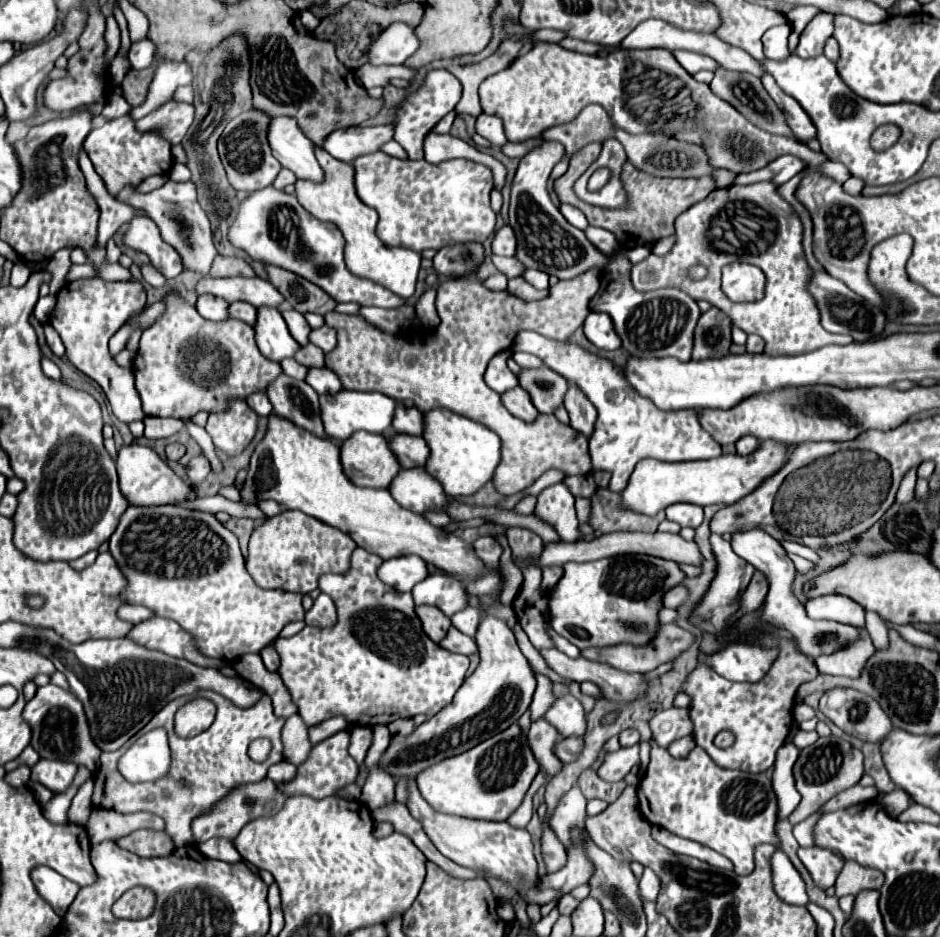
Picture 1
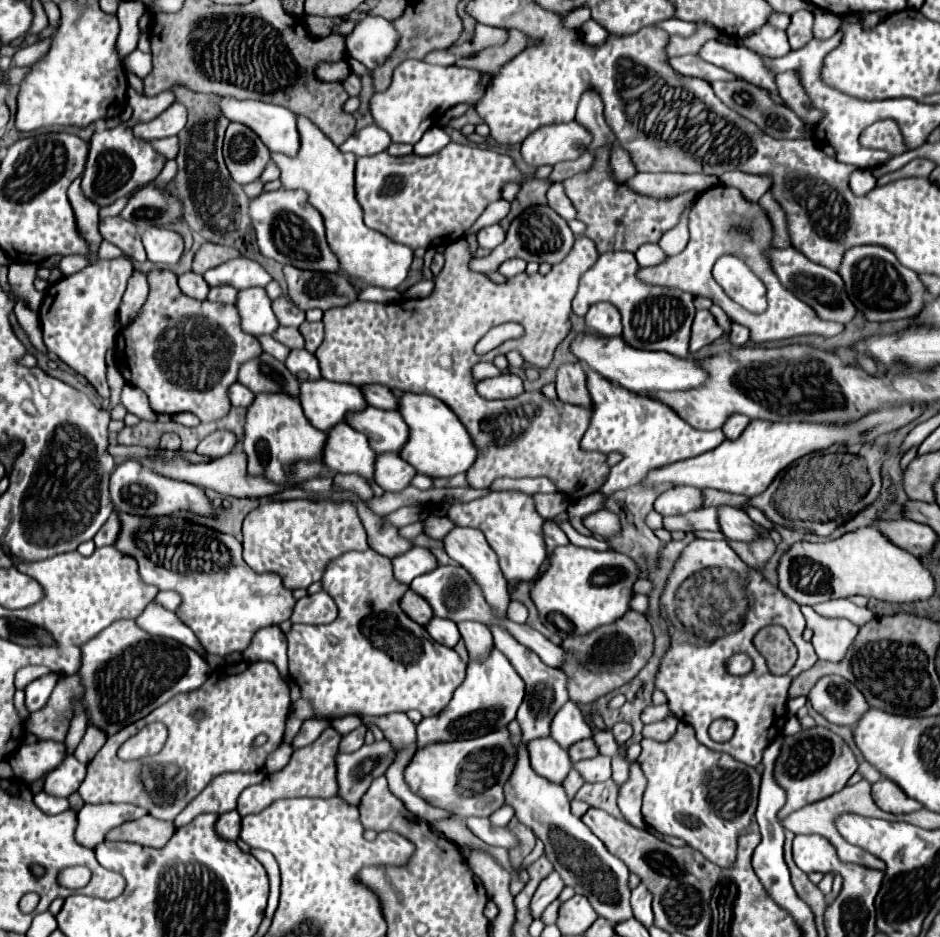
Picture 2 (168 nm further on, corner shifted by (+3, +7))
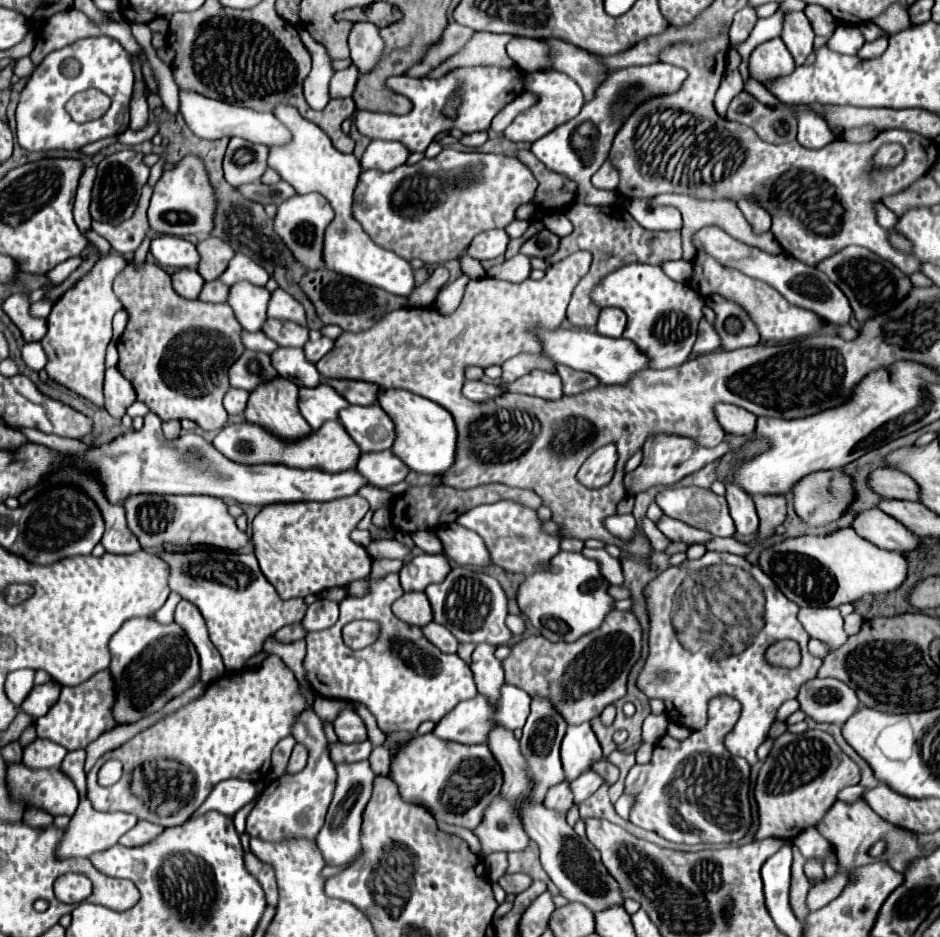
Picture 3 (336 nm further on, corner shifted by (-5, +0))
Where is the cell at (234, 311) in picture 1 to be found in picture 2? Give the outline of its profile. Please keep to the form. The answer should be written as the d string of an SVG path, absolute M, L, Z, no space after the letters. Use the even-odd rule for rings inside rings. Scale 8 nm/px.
M214 286L208 292L208 300L210 302L222 302L222 304L234 304L236 302L236 294L238 294L236 288L230 288L230 286Z

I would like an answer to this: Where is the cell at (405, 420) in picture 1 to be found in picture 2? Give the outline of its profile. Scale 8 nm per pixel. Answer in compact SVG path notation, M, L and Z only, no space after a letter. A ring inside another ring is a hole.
M364 384L360 388L362 388L362 392L366 392L366 402L370 406L376 406L376 408L382 408L382 410L396 410L398 408L396 396L386 386Z

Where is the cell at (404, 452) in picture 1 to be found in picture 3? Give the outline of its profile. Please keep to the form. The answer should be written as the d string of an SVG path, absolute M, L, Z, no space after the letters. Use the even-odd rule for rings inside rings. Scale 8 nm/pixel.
M352 405L342 411L340 421L364 453L386 451L394 445L394 423L380 405Z

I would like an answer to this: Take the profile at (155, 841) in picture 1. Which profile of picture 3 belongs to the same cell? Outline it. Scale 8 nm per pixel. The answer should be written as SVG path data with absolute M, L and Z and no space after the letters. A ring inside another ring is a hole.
M140 821L134 829L130 829L126 835L122 835L122 839L118 843L124 847L140 847L140 845L152 843L162 833L164 833L162 825L154 825L150 821Z

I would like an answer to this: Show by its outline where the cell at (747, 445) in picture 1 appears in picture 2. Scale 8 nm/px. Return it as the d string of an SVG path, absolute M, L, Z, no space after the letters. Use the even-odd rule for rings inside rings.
M734 414L734 416L730 416L730 420L726 420L726 424L722 426L722 432L726 434L726 438L734 440L734 438L738 438L744 432L744 428L748 426L748 422L750 422L748 416Z

